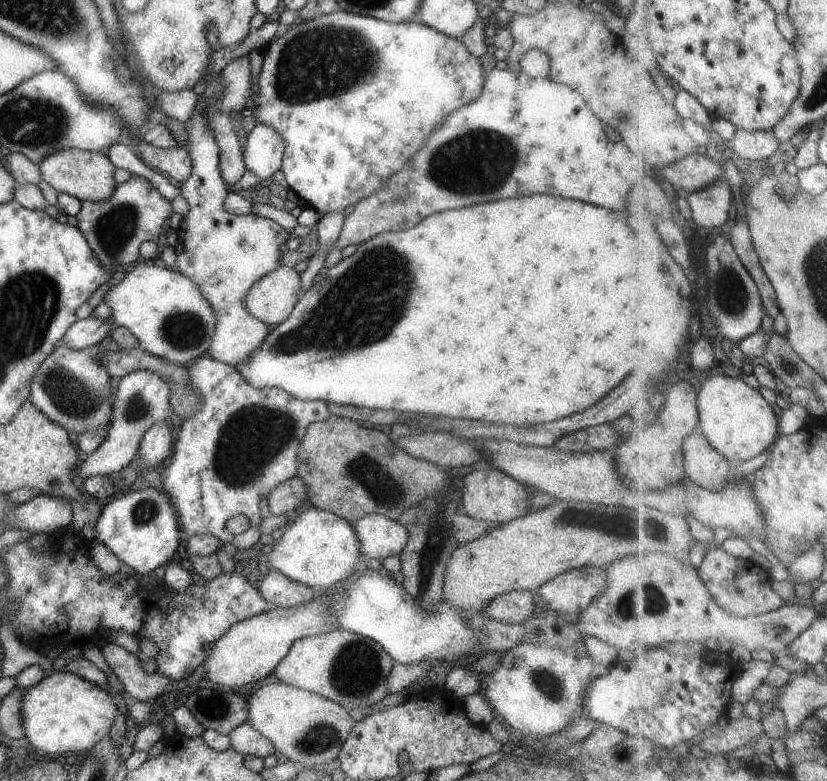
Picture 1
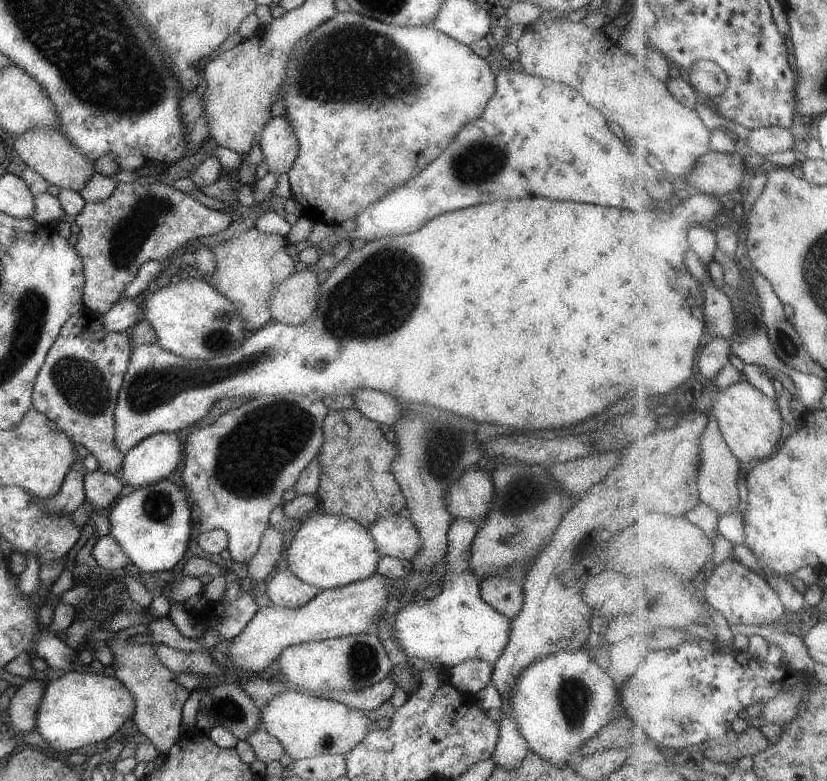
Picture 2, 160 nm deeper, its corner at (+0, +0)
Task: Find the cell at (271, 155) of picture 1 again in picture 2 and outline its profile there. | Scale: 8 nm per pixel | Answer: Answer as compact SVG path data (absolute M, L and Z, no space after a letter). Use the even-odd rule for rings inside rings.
M271 117L264 124L258 143L269 173L287 172L297 156L298 142L285 117Z

